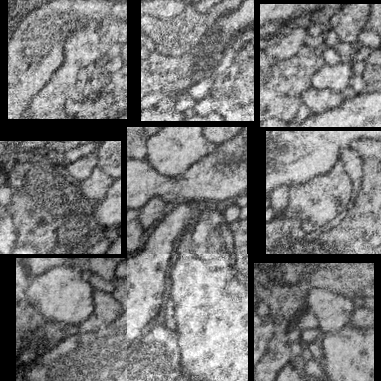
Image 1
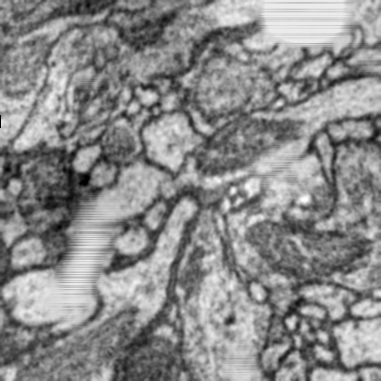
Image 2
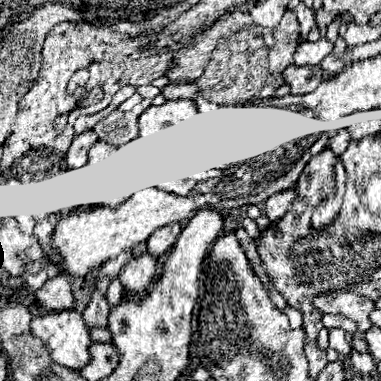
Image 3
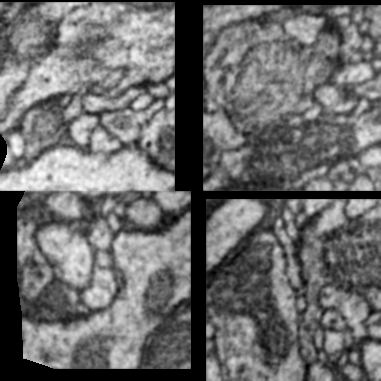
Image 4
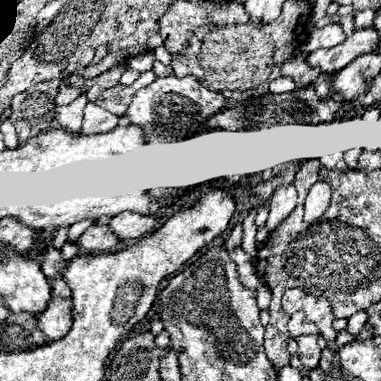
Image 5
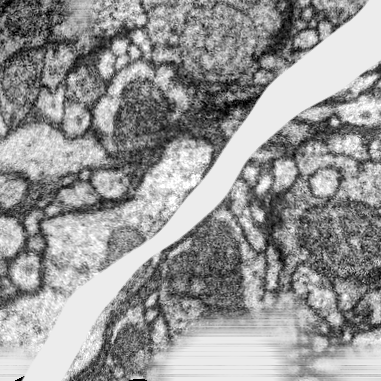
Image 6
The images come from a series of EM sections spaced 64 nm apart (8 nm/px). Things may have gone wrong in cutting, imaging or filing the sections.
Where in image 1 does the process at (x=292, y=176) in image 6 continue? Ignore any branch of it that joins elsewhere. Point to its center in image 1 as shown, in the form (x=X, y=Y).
(x=278, y=198)

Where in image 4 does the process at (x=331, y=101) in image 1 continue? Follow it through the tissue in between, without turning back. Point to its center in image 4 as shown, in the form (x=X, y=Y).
(x=335, y=101)

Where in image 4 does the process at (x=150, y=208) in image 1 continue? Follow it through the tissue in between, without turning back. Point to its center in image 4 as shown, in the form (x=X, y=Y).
(x=170, y=199)

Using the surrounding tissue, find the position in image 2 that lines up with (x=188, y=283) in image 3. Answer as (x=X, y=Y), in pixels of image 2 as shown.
(x=169, y=253)

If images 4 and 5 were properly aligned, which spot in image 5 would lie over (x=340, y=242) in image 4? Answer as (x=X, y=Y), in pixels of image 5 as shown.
(x=299, y=250)

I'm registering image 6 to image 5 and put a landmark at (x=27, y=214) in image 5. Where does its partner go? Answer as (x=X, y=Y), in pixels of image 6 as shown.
(x=19, y=174)

